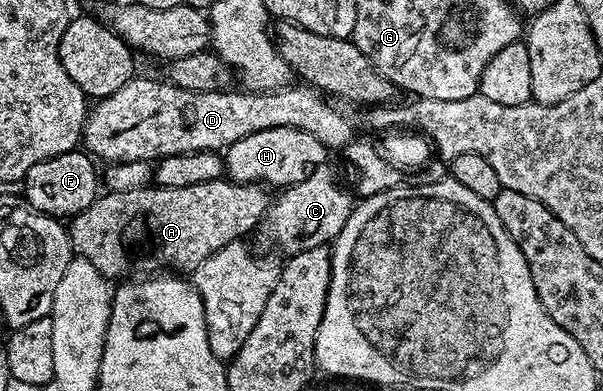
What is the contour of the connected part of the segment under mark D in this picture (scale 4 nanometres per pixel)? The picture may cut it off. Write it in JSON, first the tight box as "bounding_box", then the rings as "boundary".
{"bounding_box":[82,77,354,164],"boundary":[[[134,77],[118,93],[110,93],[105,99],[93,102],[84,120],[82,143],[97,160],[105,159],[105,164],[142,163],[156,161],[166,155],[181,155],[195,151],[223,152],[234,141],[242,141],[250,133],[258,133],[262,129],[275,127],[293,127],[306,133],[314,133],[318,141],[322,141],[329,149],[344,149],[354,139],[352,123],[336,107],[331,107],[329,100],[321,92],[307,86],[289,85],[278,91],[262,91],[249,93],[243,89],[229,89],[202,93],[187,91],[175,87],[173,83],[156,79],[140,79]]]}

